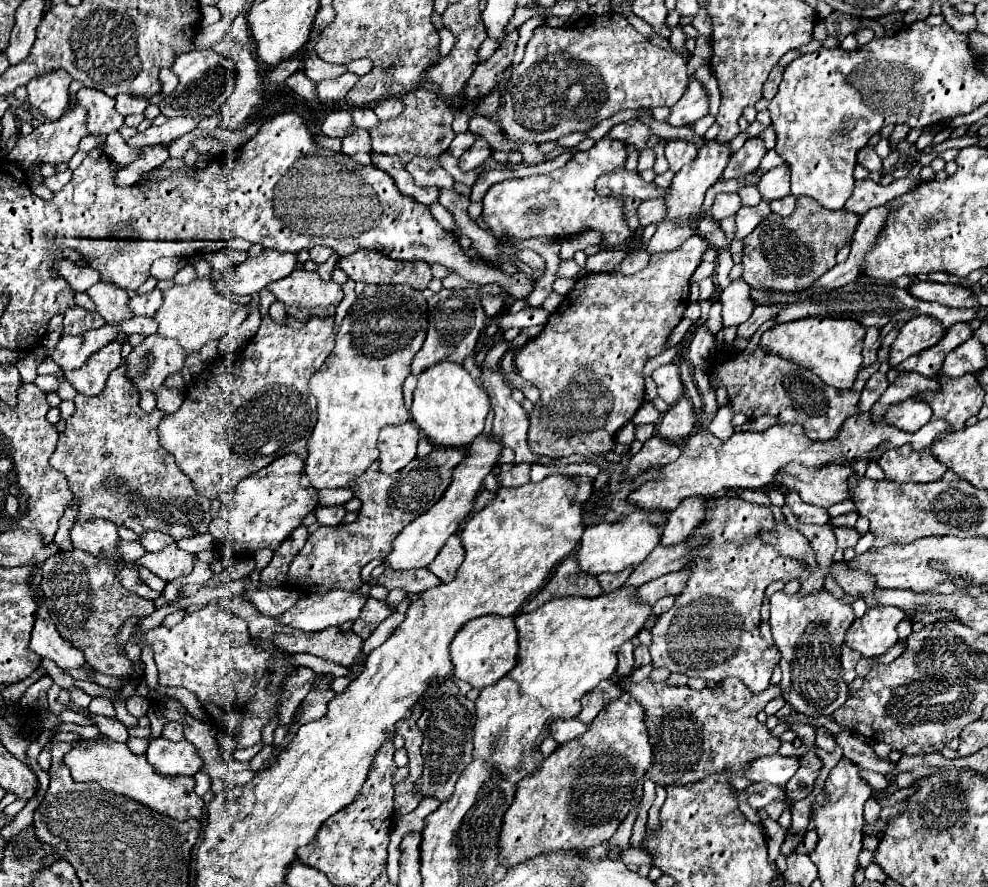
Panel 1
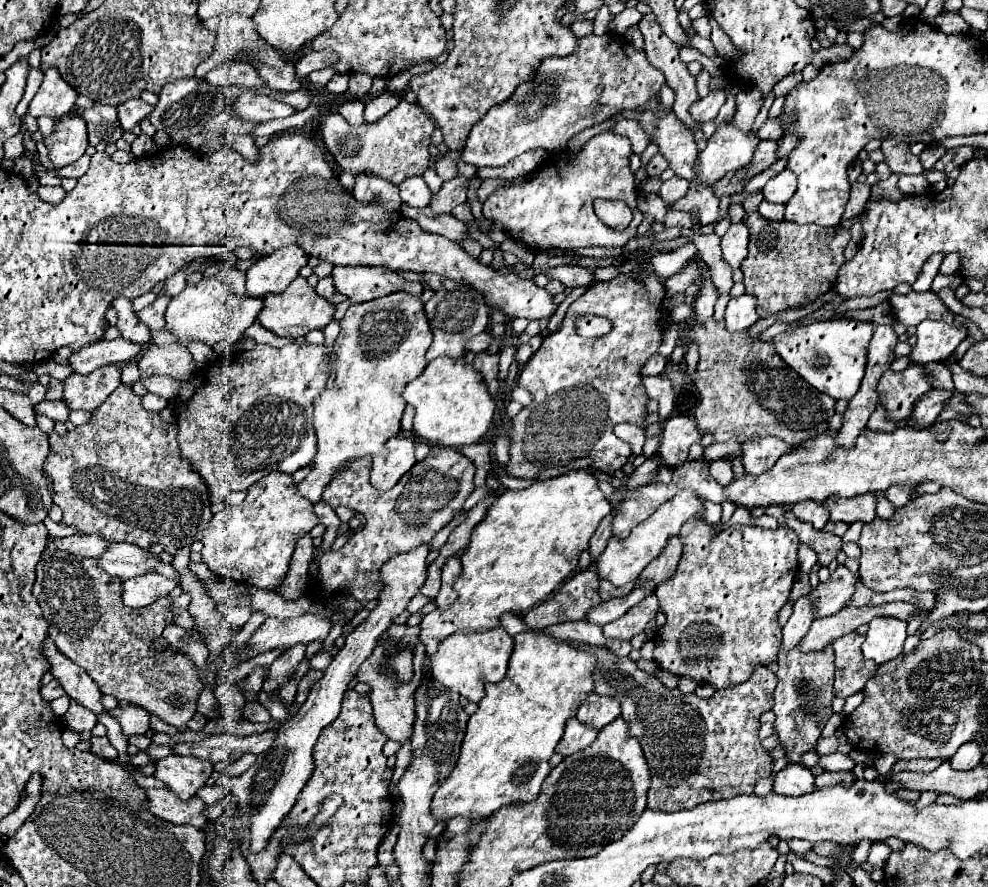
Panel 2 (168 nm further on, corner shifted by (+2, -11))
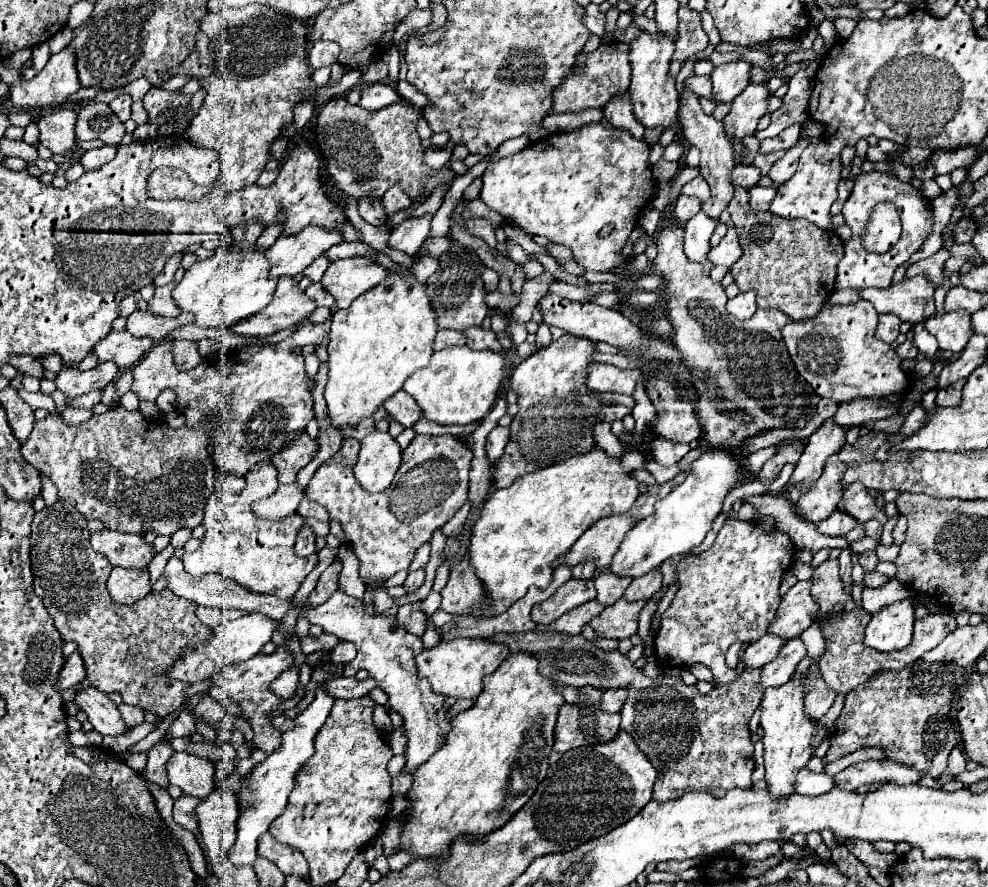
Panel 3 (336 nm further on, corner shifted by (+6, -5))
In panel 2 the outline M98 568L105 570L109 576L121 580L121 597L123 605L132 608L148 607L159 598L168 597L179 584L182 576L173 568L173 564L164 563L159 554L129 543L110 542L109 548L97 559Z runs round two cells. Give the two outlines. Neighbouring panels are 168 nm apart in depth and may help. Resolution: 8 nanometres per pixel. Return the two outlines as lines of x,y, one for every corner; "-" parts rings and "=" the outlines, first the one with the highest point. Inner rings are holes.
110,542
109,548
98,557
97,565
109,576
122,580
157,573
182,584
182,576
173,568
173,564
164,563
159,554
129,543
=
157,573
121,580
122,603
132,608
148,607
159,598
168,597
178,585
173,578

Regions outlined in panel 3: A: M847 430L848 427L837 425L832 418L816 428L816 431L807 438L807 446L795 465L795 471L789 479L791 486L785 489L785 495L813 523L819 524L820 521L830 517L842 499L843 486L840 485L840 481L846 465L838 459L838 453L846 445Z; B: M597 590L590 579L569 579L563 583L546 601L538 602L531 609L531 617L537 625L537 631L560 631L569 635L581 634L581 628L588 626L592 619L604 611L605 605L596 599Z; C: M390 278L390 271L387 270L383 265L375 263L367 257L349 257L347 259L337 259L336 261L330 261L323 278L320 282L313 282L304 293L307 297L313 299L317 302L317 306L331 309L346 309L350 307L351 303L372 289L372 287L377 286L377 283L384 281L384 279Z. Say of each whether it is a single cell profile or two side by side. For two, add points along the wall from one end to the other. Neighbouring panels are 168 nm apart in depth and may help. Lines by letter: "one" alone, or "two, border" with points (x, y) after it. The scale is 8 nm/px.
A: two, border (837, 454), (833, 454), (824, 463), (821, 474), (794, 502)
B: two, border (595, 599), (593, 598), (567, 610), (548, 624), (538, 624)
C: two, border (320, 282), (335, 300), (336, 308)

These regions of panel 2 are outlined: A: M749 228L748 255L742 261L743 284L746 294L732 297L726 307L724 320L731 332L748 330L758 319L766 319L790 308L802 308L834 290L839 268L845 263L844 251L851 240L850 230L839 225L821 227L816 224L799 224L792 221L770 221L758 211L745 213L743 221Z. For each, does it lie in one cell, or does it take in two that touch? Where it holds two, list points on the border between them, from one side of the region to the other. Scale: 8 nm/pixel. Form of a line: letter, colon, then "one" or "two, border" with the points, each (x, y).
A: two, border (746, 294), (751, 294), (755, 298), (755, 309), (759, 318)

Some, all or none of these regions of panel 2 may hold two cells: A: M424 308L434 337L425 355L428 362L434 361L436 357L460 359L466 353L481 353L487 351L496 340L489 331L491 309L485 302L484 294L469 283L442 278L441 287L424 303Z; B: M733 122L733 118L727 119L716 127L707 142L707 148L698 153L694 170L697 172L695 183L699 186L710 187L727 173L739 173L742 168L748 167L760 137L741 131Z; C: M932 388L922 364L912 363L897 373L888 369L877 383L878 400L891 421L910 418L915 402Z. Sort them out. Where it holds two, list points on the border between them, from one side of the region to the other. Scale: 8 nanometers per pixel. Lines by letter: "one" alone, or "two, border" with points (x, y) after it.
A: two, border (488, 331), (486, 330), (475, 335), (466, 344), (466, 352)
B: one
C: one

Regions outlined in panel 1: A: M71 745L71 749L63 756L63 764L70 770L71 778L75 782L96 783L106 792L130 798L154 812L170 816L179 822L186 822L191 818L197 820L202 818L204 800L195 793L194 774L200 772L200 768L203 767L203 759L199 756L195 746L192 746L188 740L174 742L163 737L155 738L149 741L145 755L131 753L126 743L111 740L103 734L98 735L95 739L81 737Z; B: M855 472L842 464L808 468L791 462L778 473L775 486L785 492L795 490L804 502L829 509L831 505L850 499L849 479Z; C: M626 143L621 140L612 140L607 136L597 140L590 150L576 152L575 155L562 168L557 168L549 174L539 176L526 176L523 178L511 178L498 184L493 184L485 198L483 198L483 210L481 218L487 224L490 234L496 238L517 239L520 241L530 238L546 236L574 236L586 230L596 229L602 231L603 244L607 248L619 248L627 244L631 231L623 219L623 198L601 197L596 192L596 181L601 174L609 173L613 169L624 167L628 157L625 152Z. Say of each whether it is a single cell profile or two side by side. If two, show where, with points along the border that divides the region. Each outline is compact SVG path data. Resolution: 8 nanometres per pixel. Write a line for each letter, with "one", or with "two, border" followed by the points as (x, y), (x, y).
A: two, border (145, 755), (150, 765), (160, 773), (184, 774), (193, 777)
B: one
C: one

